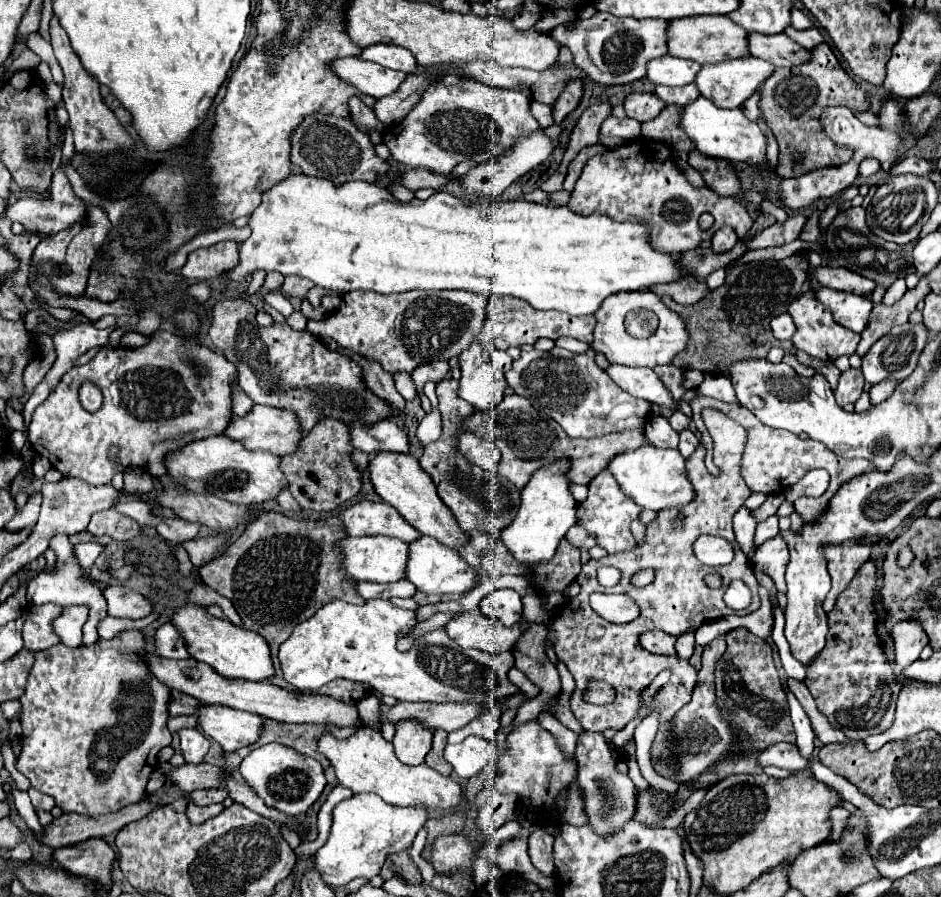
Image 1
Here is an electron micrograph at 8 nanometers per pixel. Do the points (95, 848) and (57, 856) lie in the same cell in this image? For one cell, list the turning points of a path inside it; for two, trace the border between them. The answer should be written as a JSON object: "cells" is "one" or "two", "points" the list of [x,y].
{"cells":"one","points":[[76,852]]}

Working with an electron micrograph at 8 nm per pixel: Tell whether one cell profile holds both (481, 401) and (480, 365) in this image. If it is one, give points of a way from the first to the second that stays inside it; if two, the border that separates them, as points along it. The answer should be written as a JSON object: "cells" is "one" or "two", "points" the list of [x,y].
{"cells":"one","points":[[483,383]]}

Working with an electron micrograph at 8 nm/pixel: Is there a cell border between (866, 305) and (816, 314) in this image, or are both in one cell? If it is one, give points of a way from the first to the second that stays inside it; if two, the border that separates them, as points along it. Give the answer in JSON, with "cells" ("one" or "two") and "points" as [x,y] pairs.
{"cells":"two","points":[[814,289],[814,297],[817,297],[817,300],[822,305],[831,310],[833,318],[841,326],[861,335]]}

